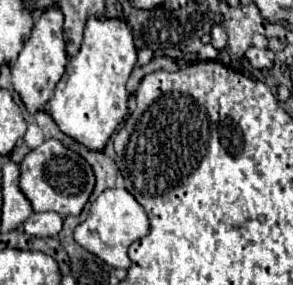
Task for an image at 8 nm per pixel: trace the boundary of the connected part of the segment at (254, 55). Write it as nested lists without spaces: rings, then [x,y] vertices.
[[[259,47],[247,49],[245,57],[247,57],[247,59],[251,61],[251,65],[257,67],[257,69],[271,69],[271,67],[273,67],[273,61],[275,61],[273,51],[271,51],[271,55],[269,55],[267,49],[259,49]]]

